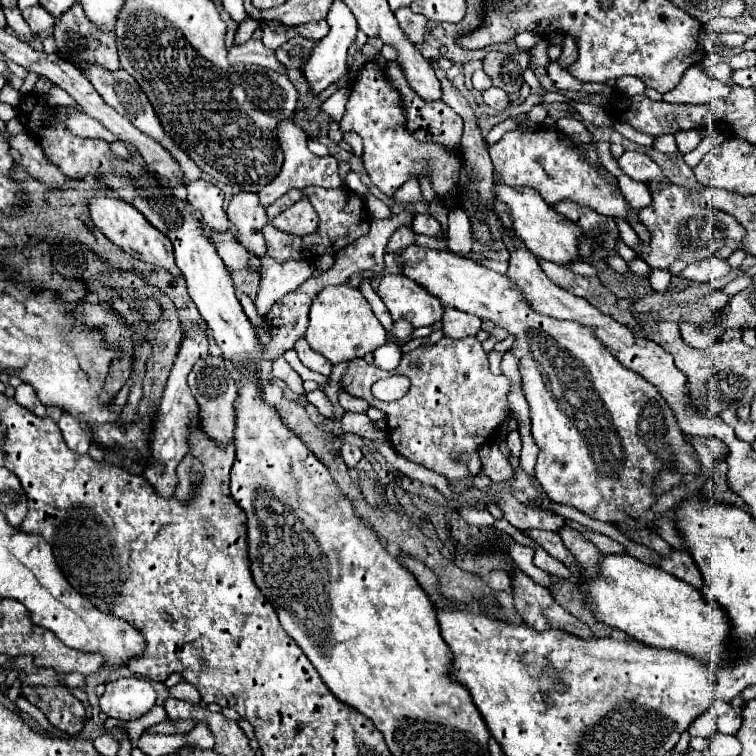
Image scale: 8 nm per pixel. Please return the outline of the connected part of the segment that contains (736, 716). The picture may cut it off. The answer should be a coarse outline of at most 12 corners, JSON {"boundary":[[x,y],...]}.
{"boundary":[[740,711],[718,717],[718,731],[734,735],[740,729]]}

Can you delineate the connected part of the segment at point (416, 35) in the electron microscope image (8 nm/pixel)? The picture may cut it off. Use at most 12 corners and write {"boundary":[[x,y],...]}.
{"boundary":[[410,7],[394,13],[400,29],[416,47],[424,43],[426,19]]}

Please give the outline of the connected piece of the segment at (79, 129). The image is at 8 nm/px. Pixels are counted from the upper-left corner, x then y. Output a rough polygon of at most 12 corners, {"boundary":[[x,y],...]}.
{"boundary":[[72,107],[64,109],[68,129],[80,137],[96,137],[108,143],[118,135],[100,121]]}

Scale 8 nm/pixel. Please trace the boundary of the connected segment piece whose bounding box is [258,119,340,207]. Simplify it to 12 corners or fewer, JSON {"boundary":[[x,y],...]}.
{"boundary":[[282,121],[284,165],[260,189],[262,205],[290,189],[340,187],[338,161],[310,153],[306,133]]}

